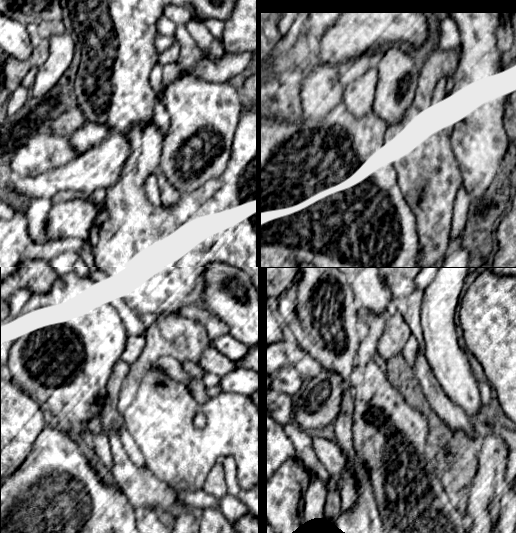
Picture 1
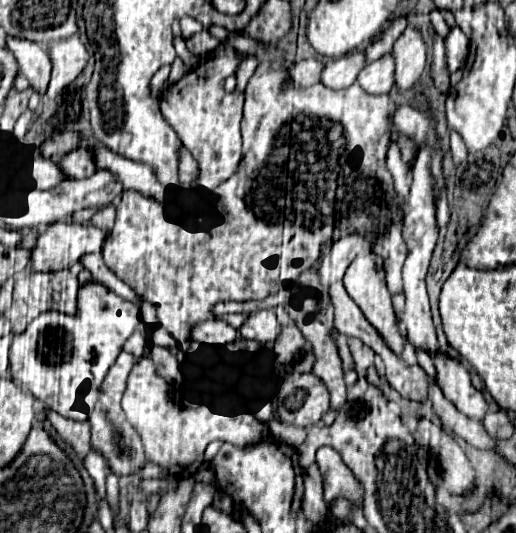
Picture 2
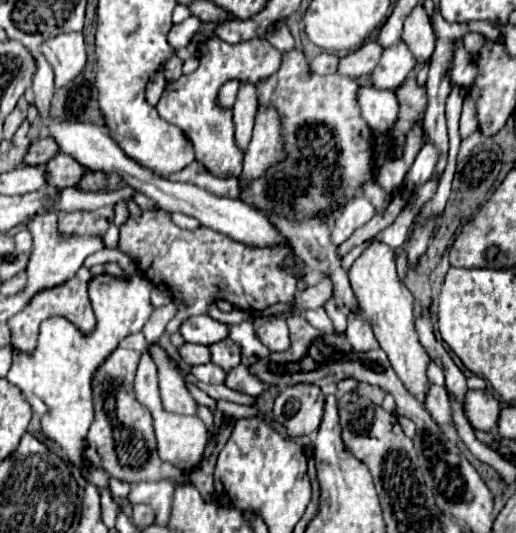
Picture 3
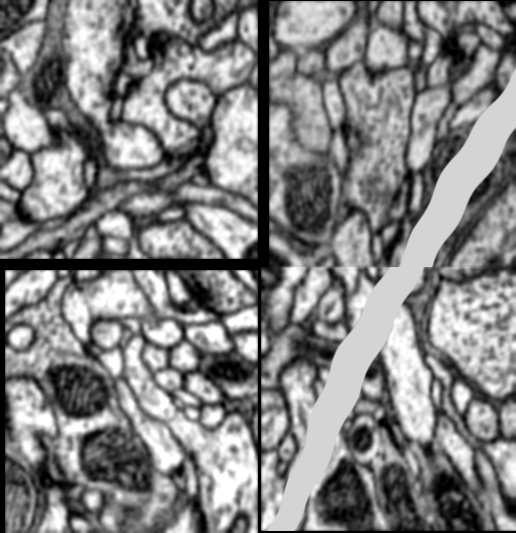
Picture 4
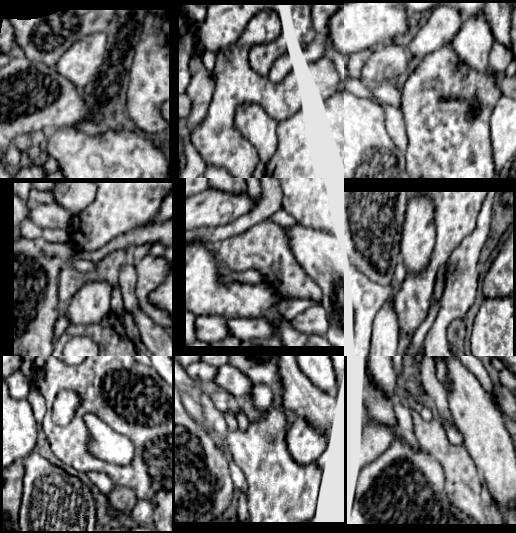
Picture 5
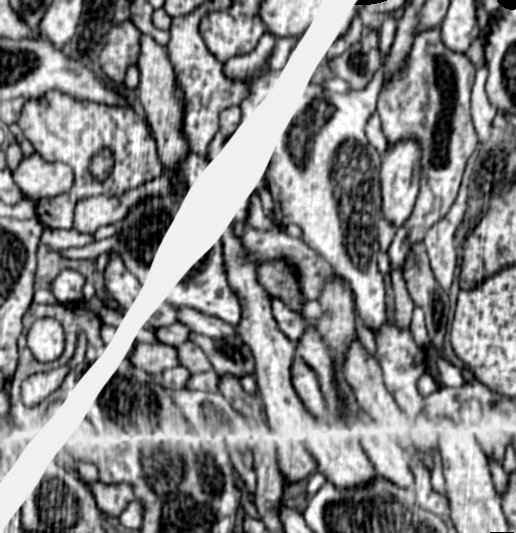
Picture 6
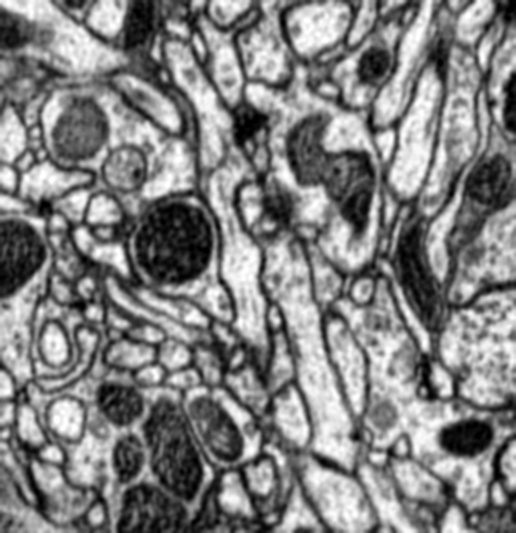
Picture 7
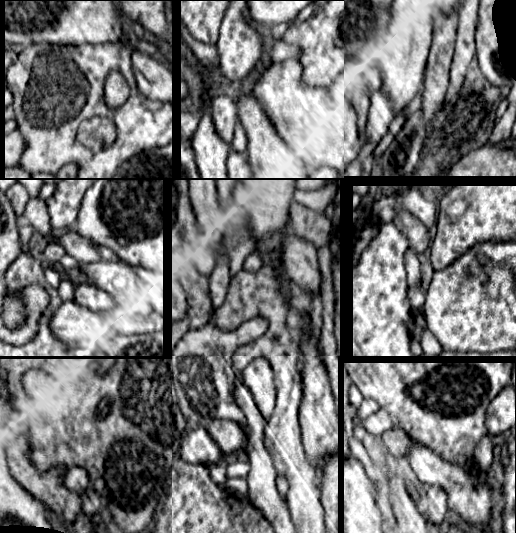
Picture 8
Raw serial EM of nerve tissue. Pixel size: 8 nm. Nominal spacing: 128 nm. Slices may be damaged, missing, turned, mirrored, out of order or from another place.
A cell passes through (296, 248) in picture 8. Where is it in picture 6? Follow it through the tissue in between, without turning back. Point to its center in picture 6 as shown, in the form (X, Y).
(364, 374)

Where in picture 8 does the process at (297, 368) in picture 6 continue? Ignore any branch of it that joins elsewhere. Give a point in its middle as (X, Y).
(258, 375)

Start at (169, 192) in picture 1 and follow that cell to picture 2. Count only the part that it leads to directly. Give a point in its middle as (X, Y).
(129, 9)

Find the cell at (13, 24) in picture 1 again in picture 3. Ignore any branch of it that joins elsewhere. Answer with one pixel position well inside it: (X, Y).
(91, 145)

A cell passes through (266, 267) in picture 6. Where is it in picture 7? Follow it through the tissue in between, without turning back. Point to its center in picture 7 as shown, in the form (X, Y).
(287, 281)

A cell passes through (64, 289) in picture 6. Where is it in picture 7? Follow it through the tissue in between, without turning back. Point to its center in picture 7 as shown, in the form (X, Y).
(85, 288)

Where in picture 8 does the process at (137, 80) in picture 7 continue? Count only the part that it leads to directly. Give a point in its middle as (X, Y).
(154, 81)

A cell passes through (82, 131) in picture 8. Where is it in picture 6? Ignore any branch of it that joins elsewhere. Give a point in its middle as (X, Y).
(103, 164)

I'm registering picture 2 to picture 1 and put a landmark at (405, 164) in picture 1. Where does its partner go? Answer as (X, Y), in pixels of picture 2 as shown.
(398, 143)

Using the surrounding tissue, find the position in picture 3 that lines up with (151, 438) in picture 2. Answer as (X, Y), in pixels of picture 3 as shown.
(151, 438)

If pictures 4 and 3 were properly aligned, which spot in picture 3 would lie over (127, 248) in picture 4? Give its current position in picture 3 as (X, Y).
(165, 254)

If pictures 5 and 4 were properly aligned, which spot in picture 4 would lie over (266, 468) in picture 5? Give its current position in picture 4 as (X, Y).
(227, 478)

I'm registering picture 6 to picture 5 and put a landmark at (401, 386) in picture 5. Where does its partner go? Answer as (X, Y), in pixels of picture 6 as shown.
(368, 396)

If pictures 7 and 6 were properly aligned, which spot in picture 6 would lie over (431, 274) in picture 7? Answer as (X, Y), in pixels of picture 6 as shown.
(436, 263)

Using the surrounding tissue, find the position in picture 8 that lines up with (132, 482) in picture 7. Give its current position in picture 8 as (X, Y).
(114, 437)

